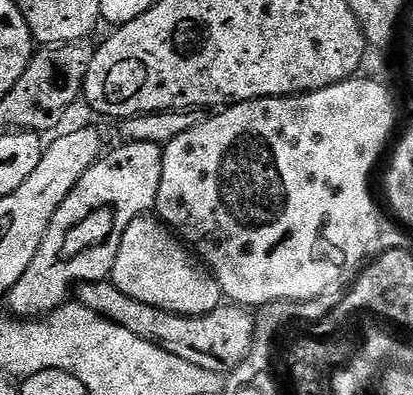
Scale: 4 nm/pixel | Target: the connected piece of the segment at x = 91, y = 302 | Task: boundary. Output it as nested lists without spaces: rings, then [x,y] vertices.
[[[110,280],[89,281],[78,286],[75,291],[78,304],[94,313],[125,327],[141,339],[161,347],[179,359],[204,367],[214,373],[228,374],[229,371],[244,366],[252,352],[254,318],[242,306],[223,304],[213,312],[203,316],[179,316],[176,313],[161,311],[160,308],[150,307],[149,304],[137,303],[135,299],[121,292]]]

